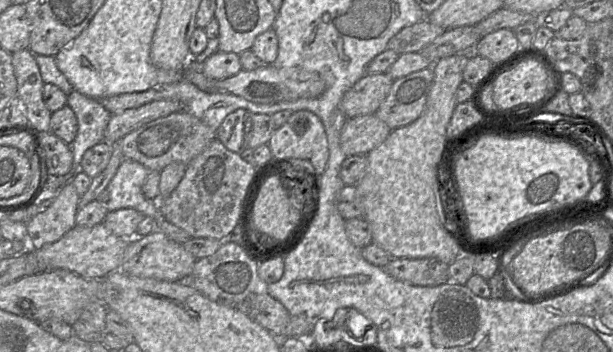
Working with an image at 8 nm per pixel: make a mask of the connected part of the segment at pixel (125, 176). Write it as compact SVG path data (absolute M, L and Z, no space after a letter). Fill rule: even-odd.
M124 159L116 174L106 187L110 198L106 203L108 212L133 208L146 217L159 220L159 202L144 196L142 186L151 170L132 159Z

